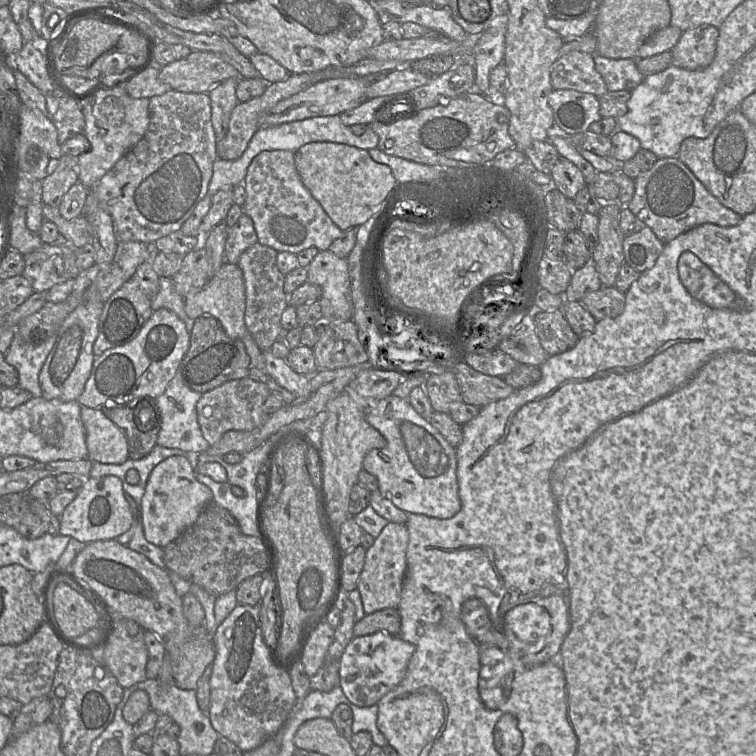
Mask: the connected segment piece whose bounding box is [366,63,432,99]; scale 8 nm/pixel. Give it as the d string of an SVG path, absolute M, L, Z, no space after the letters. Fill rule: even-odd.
M400 63L397 69L388 72L380 80L369 83L366 98L399 95L427 84L432 77L409 68L409 63Z

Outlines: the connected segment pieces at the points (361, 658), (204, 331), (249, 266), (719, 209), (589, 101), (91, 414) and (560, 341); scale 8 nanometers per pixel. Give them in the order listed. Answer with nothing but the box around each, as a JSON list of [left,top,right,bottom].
[[340,631,414,707],[178,313,250,393],[237,242,288,351],[626,157,743,244],[548,89,601,134],[80,406,129,464],[533,309,579,356]]

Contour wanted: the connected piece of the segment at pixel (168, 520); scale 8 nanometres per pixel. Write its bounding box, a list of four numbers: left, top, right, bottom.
[142,456,214,548]

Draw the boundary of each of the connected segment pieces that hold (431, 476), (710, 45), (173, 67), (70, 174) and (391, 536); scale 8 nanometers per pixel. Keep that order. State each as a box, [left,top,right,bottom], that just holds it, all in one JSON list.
[[363,394,461,518],[671,25,719,70],[159,51,240,93],[41,154,79,207],[358,522,409,614]]

